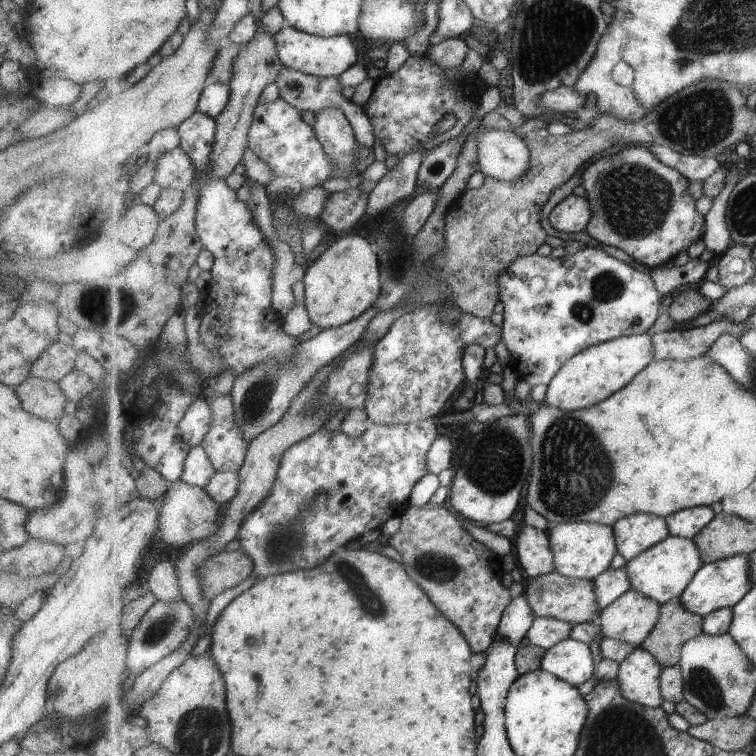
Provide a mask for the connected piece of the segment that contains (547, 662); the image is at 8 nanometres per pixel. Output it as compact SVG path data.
M569 637L546 651L542 669L580 687L594 676L595 662L589 644Z

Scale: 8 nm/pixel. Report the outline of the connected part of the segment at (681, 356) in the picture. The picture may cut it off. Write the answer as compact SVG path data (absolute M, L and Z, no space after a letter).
M721 318L709 326L689 326L687 329L673 328L658 332L652 336L655 359L687 361L701 357L711 350L721 334L727 332L739 337L743 334L743 330L747 330L747 321L738 323L731 322L729 318Z

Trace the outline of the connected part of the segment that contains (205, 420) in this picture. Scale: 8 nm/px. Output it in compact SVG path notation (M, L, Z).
M199 396L180 422L180 434L189 446L199 446L213 426L213 410L206 398Z

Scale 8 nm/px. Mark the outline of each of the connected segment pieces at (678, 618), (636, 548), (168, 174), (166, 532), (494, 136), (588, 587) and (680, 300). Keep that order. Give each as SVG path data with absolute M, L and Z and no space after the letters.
M680 597L661 605L660 619L642 644L666 668L680 664L684 644L704 633L704 617L689 612Z
M637 513L623 517L613 528L619 554L627 562L671 535L666 518L653 513Z
M181 146L165 152L157 160L155 183L163 189L184 191L195 179L195 164Z
M185 481L172 482L168 490L163 494L163 506L161 506L161 522L159 536L165 543L181 548L193 541L197 543L209 540L221 530L221 522L217 516L225 506L211 496L204 488L191 486Z
M483 130L479 140L480 171L497 180L519 180L531 168L531 150L515 132Z
M557 571L539 578L530 578L524 595L537 617L556 618L576 625L598 622L602 613L600 601L596 600L594 581L563 576Z
M683 289L674 295L669 308L670 318L678 325L683 321L692 322L696 316L708 311L712 302L701 290Z

